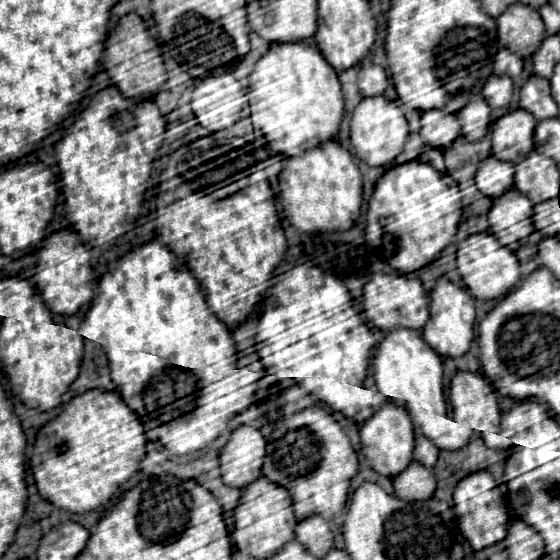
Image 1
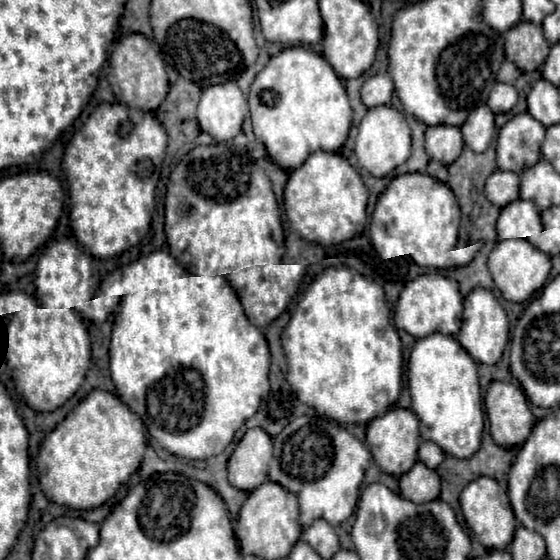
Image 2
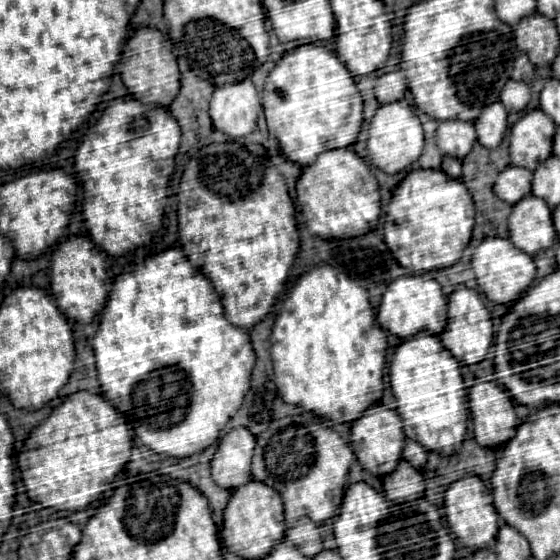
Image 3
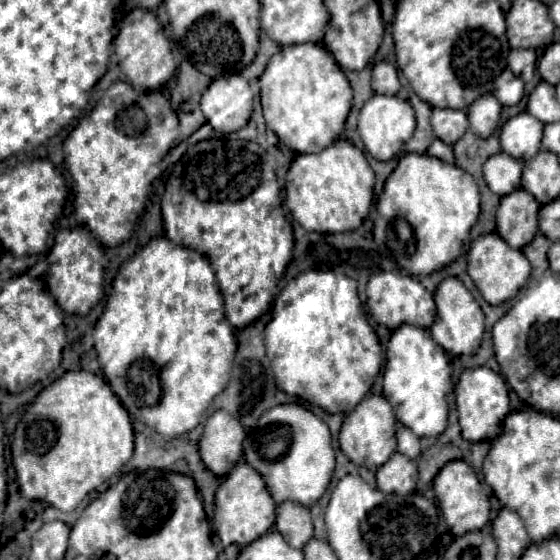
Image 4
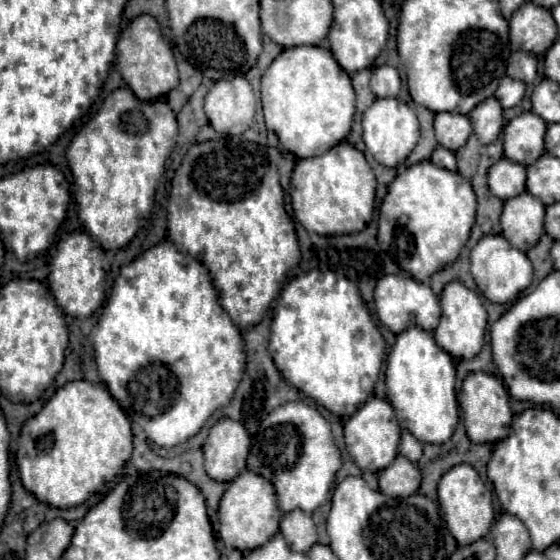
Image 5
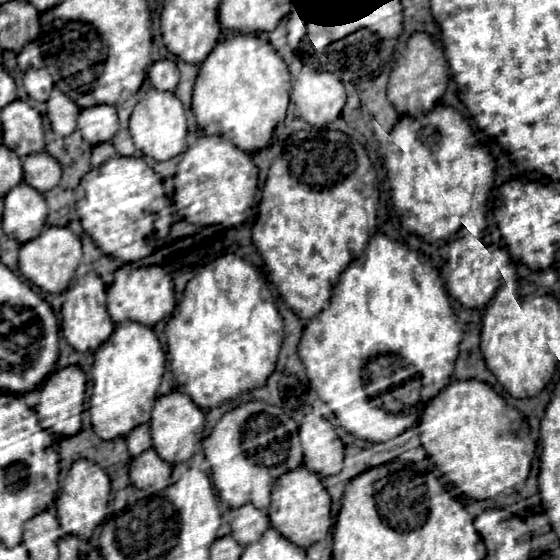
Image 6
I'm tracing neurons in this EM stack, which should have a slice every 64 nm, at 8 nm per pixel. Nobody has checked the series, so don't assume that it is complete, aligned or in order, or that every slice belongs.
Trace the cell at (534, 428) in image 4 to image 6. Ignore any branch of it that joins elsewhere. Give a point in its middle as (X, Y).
(6, 433)

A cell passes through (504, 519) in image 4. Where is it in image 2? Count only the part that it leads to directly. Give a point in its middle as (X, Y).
(528, 547)

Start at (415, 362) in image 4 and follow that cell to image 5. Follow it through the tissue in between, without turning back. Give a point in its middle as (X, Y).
(420, 377)

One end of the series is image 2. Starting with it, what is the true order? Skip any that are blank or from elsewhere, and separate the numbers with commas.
2, 3, 6, 1, 5, 4

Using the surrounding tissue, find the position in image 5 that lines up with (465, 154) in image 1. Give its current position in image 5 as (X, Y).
(479, 157)

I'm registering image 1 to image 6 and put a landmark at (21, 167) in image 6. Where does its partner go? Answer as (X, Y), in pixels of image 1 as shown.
(516, 175)

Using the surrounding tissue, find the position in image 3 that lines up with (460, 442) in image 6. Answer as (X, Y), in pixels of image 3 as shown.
(91, 453)

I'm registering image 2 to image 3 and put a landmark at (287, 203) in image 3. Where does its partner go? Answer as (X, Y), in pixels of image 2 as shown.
(273, 205)

